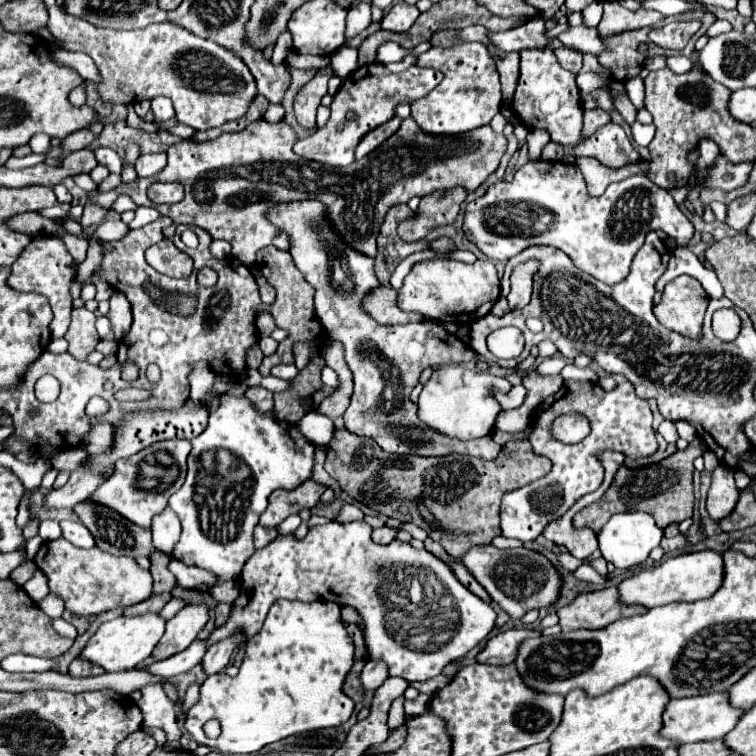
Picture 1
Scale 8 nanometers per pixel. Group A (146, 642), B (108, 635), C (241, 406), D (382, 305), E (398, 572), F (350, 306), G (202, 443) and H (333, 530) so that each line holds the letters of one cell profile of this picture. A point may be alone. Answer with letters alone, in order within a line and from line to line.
A B
C G
D
E H
F

